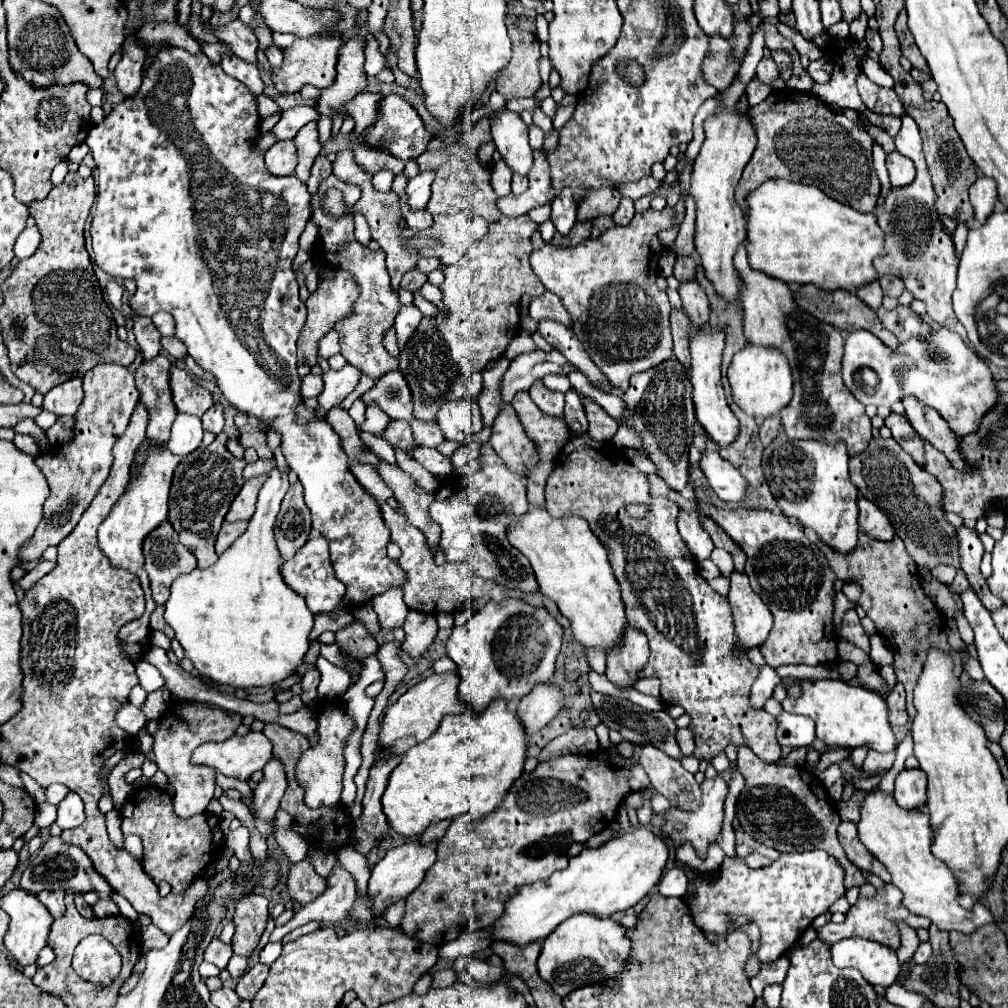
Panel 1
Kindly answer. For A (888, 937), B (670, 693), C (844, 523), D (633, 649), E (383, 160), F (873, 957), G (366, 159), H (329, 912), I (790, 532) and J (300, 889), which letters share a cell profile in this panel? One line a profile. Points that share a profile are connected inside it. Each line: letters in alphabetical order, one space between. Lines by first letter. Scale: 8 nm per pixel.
A
B
C
D
E G
F
H
I
J

